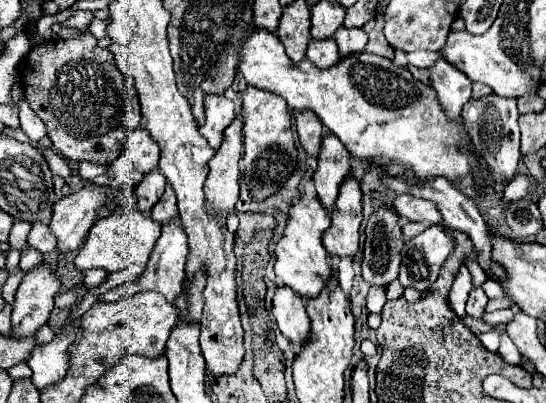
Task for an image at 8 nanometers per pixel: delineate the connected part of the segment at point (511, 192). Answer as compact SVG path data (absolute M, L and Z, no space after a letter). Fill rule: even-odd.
M516 174L504 188L504 196L502 196L502 204L510 204L516 200L522 200L528 194L530 188L530 180L526 174Z

